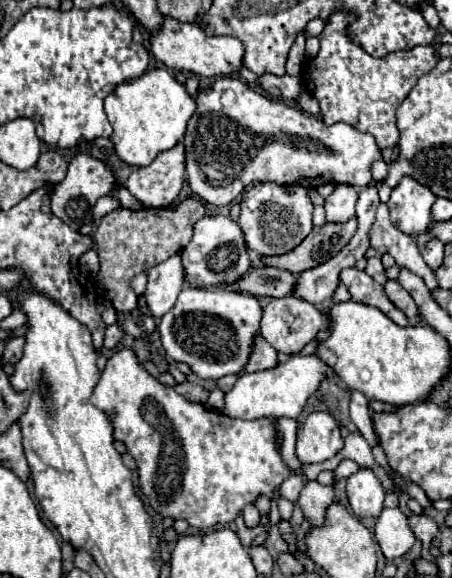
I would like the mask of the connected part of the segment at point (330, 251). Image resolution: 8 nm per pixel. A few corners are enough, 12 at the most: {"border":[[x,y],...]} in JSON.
{"border":[[358,220],[314,226],[284,256],[262,258],[300,274],[336,256],[356,234]]}

